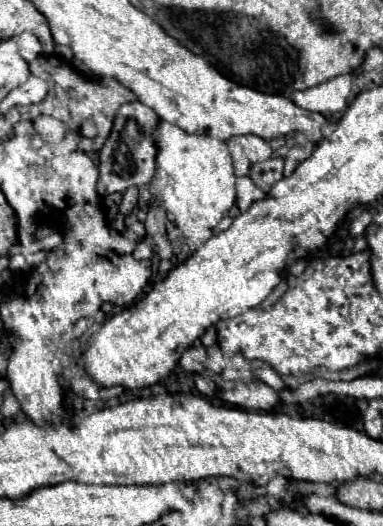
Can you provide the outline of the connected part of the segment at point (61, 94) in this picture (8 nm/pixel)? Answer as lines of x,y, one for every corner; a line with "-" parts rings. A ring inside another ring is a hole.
38,56
36,60
32,60
30,64
30,72
44,78
48,84
50,84
50,96
44,98
42,102
42,112
48,114
48,116
54,116
58,120
62,120
64,124
80,124
84,120
90,120
96,124
98,128
98,136
94,136
94,140
88,140
88,138
80,138
80,144
78,148
82,152
100,152
110,130
112,130
112,124
114,124
114,116
116,116
116,110
126,104
126,102
132,102
134,100
134,94
130,94
130,90
126,90
120,82
90,82
90,80
84,80
80,76
74,74
72,68
68,68
66,64
58,64
56,60
50,60
50,58
44,58

